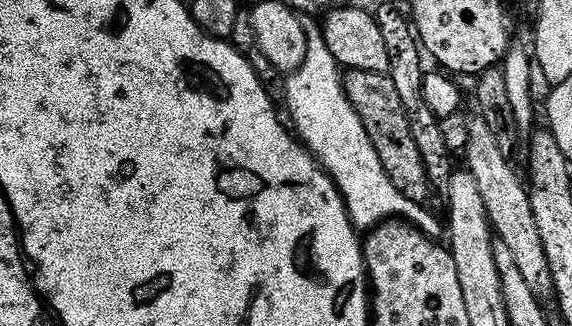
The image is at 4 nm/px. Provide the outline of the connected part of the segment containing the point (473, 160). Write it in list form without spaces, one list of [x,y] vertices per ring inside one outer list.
[[[473,114],[468,120],[470,136],[462,151],[465,168],[474,175],[478,191],[481,192],[482,203],[486,207],[488,223],[495,236],[506,243],[512,254],[518,271],[526,278],[530,291],[538,295],[551,294],[552,275],[546,261],[546,251],[542,249],[542,239],[538,235],[538,227],[534,223],[534,211],[530,211],[530,199],[527,186],[516,175],[509,159],[496,142],[490,128],[479,114]]]

